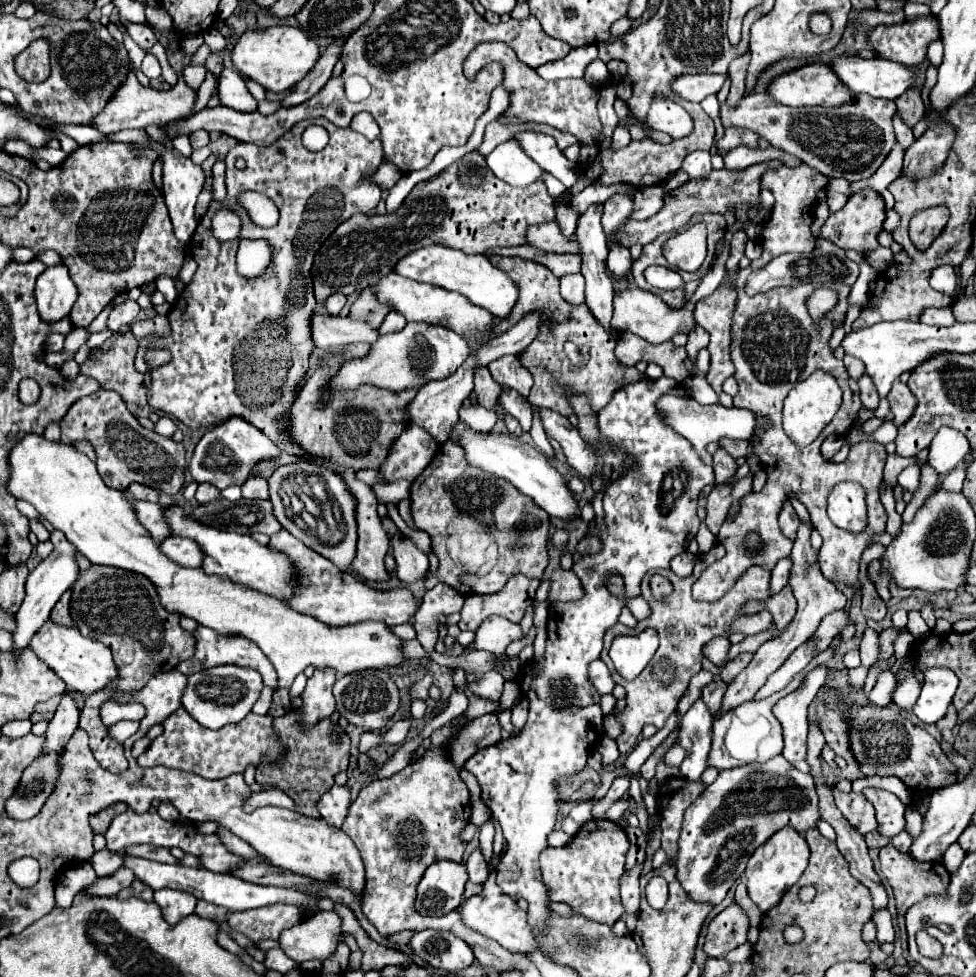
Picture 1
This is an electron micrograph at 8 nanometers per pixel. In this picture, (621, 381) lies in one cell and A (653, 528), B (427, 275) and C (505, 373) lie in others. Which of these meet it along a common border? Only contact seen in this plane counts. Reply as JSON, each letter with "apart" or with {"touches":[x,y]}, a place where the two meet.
{"A":{"touches":[619,390]},"B":{"touches":[513,281]},"C":{"touches":[529,371]}}

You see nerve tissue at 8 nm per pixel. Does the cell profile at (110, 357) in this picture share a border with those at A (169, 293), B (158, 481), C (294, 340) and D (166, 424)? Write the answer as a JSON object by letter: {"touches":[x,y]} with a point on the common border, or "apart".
{"A":"apart","B":{"touches":[116,392]},"C":{"touches":[142,372]},"D":"apart"}

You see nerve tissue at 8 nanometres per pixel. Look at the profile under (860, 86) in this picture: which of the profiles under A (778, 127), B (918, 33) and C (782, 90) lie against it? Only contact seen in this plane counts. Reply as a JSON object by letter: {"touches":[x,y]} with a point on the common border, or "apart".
{"A":{"touches":[877,97]},"B":{"touches":[892,60]},"C":{"touches":[842,81]}}

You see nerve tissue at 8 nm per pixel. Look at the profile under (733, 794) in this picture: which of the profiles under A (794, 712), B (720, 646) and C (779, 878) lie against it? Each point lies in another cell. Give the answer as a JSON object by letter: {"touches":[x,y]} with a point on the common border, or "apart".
{"A":{"touches":[792,765]},"B":"apart","C":{"touches":[767,840]}}

